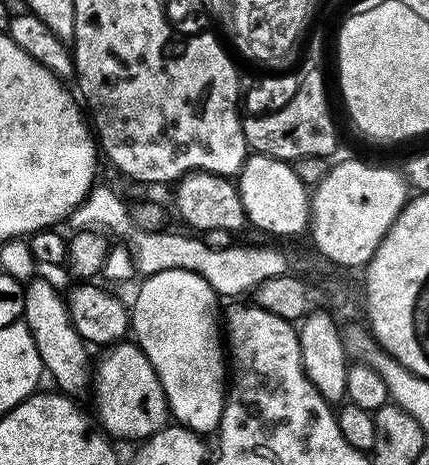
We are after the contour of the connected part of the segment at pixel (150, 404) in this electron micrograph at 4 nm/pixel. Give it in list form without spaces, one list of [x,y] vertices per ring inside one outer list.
[[[118,342],[102,351],[105,353],[98,364],[96,361],[91,376],[91,399],[97,411],[96,423],[104,435],[114,441],[144,442],[170,423],[169,403],[167,394],[163,394],[163,382],[159,382],[150,353],[148,356],[143,349],[129,343]]]

